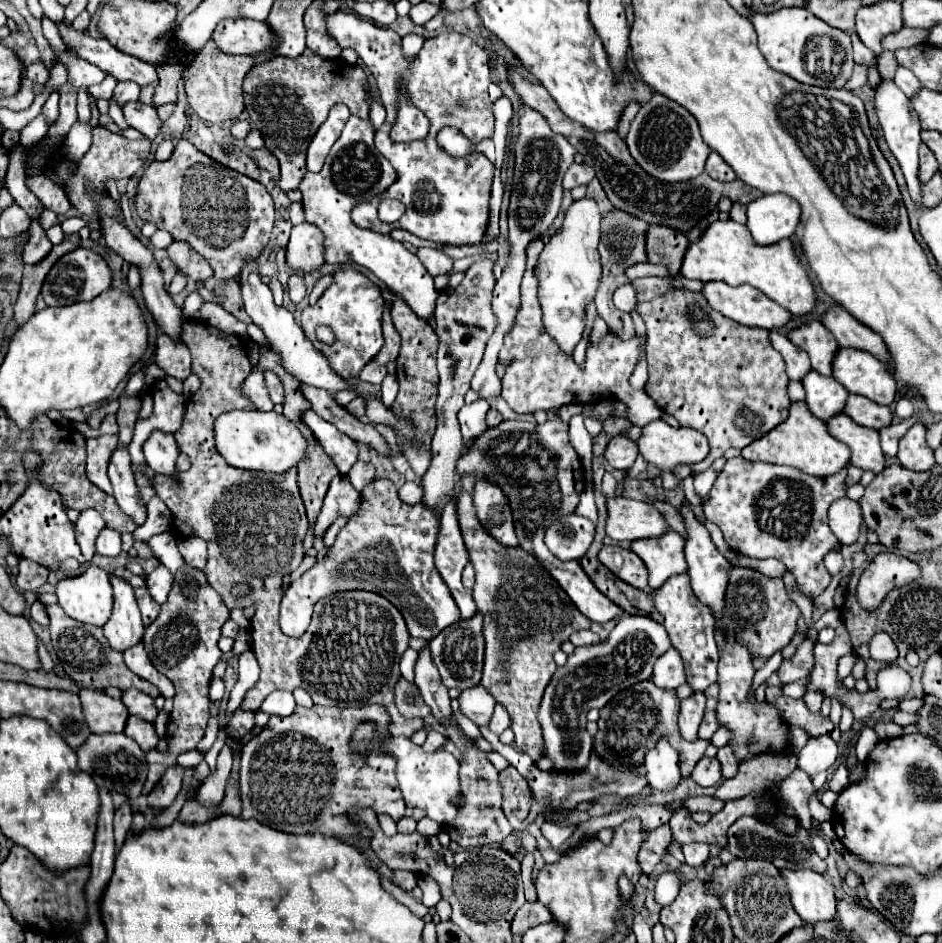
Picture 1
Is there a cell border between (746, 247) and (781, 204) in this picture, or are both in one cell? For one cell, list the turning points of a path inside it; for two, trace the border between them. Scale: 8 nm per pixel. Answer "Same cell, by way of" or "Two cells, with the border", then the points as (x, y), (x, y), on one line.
Two cells, with the border (746, 224), (747, 229), (751, 232), (753, 241), (757, 245), (767, 246), (778, 243), (781, 239), (793, 239)

